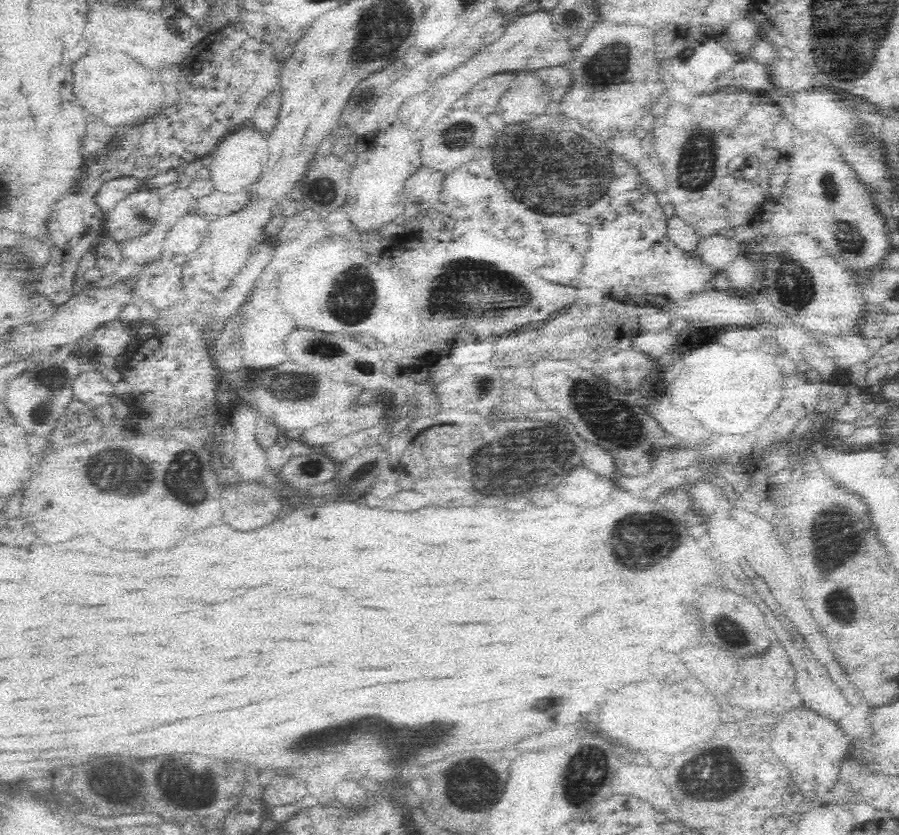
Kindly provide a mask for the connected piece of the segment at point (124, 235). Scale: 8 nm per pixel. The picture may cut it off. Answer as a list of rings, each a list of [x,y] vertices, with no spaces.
[[[141,191],[133,198],[120,202],[120,206],[106,216],[105,234],[118,244],[147,235],[157,225],[160,197]]]

